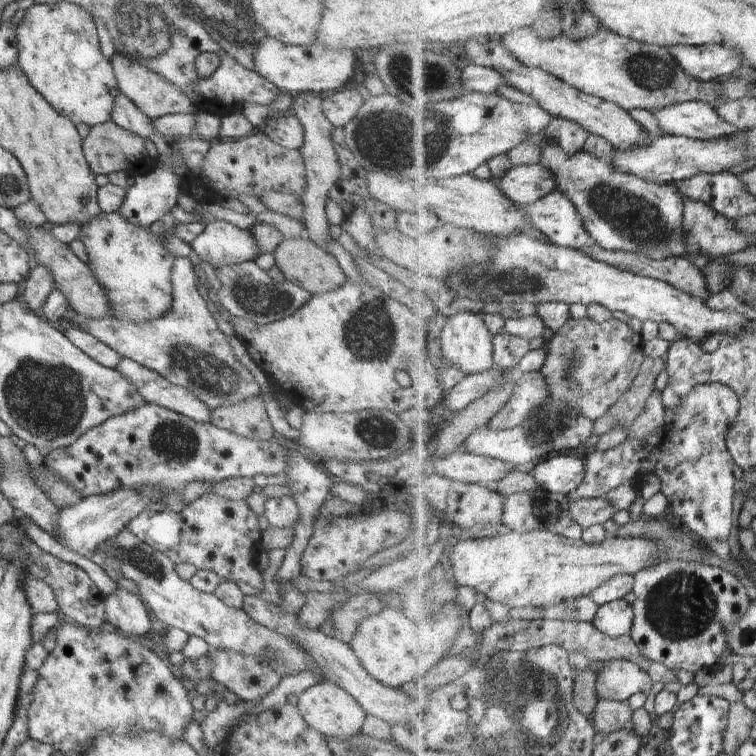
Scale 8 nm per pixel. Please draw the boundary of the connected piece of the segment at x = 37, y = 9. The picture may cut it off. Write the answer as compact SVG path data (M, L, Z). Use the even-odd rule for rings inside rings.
M57 2L33 5L17 24L19 44L18 62L30 84L62 116L68 117L75 125L79 122L95 127L111 120L116 97L123 94L118 86L111 60L101 51L97 28L88 11L72 3Z

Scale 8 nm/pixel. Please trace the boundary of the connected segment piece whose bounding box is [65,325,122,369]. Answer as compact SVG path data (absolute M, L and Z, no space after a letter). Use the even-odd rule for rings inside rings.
M70 325L65 335L86 356L91 356L92 360L103 364L105 367L115 369L122 358L113 348L100 342L95 336L89 335L88 332L82 329L73 328Z

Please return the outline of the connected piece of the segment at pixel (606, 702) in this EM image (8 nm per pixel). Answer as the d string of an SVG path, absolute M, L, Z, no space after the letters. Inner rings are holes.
M599 698L597 710L592 716L598 732L604 732L606 735L614 732L622 732L622 728L628 728L636 732L634 728L634 711L630 708L629 700L621 702L612 700L612 698Z

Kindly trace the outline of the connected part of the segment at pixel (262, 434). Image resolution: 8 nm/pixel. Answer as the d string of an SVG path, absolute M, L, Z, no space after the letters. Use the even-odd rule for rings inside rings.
M262 398L210 410L210 422L242 438L268 442L276 433L268 419Z

